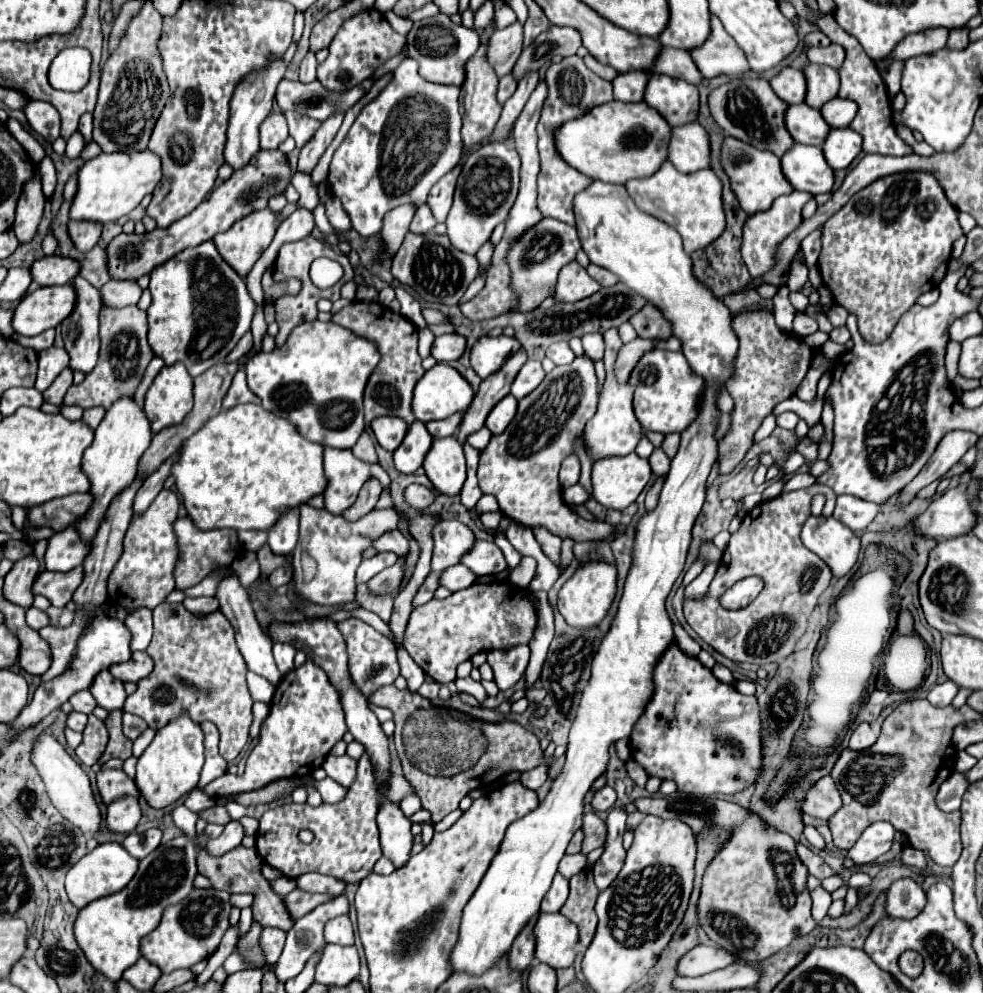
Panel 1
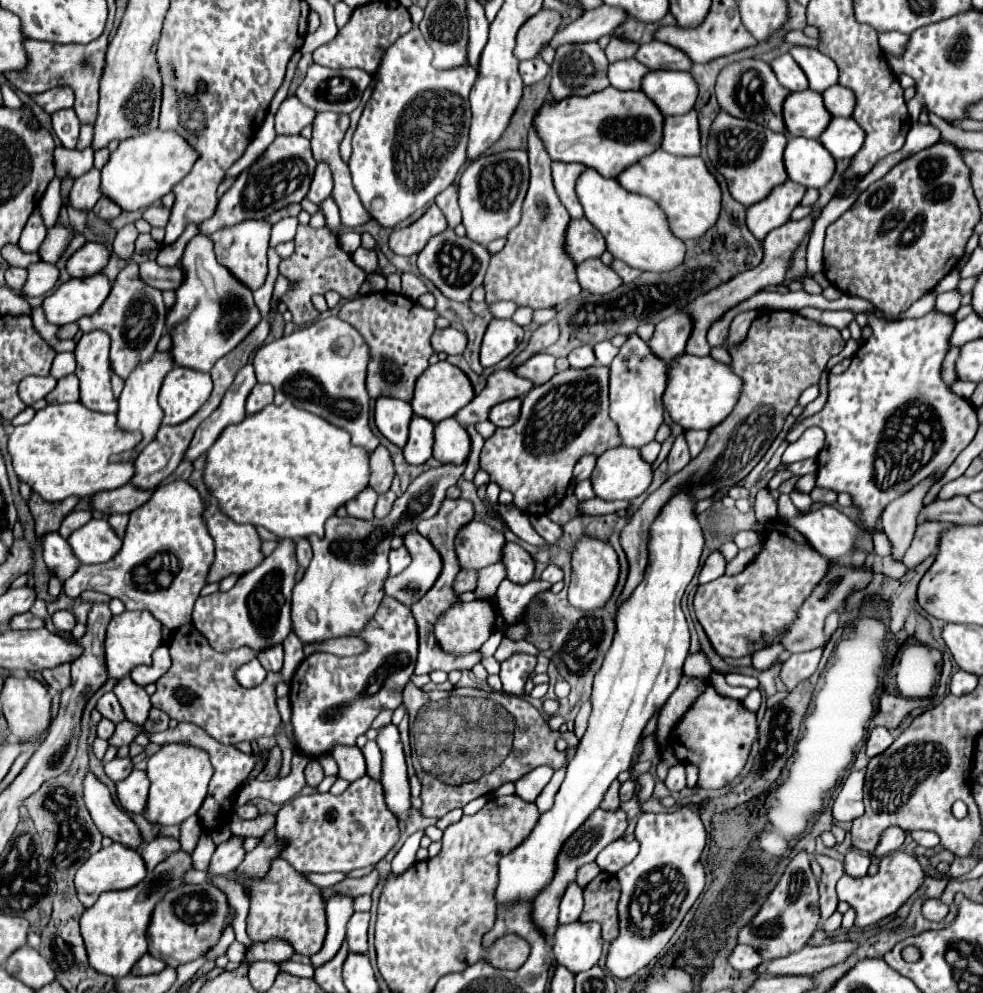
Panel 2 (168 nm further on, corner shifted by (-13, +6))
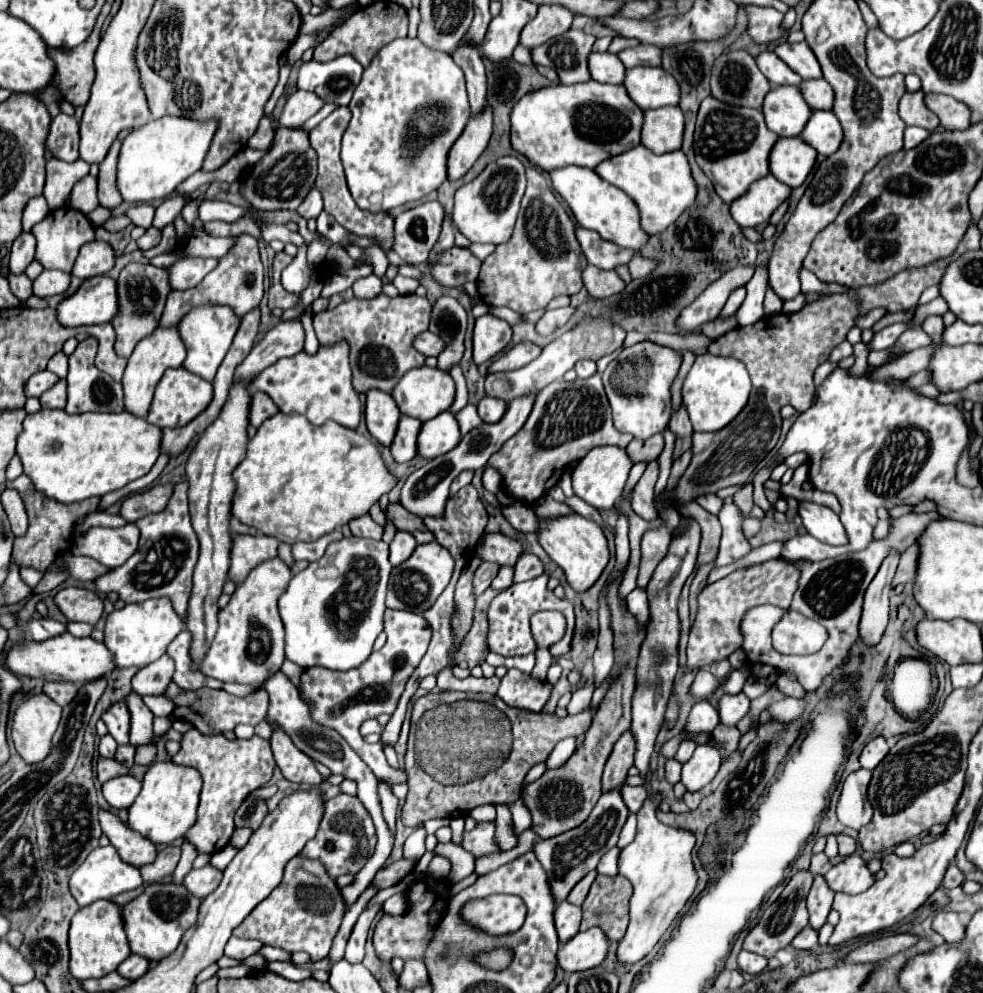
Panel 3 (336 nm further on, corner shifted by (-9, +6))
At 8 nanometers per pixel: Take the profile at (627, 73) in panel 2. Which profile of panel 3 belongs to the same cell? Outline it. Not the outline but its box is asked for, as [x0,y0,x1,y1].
[588,51,626,85]

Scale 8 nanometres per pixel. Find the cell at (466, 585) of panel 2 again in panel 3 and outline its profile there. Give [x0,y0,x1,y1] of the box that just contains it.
[474,563,500,595]

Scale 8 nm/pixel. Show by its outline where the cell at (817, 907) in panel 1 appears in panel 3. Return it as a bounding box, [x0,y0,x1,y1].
[806,875,834,929]

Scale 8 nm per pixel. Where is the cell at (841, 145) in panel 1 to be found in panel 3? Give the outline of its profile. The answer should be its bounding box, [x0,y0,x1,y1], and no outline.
[802,111,842,155]

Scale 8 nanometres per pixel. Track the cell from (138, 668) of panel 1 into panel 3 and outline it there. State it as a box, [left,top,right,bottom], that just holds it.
[132,655,174,697]

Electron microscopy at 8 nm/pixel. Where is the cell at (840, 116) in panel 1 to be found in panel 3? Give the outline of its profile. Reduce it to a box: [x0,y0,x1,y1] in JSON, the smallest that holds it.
[800,79,834,109]

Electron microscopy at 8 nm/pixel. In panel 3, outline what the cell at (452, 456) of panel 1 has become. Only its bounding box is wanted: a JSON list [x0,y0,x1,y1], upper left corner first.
[416,411,460,459]

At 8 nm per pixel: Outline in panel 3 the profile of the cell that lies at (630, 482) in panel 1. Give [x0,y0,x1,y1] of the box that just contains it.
[572,445,632,511]

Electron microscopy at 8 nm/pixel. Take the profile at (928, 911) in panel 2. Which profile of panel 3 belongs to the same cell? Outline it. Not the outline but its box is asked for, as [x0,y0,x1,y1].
[932,911,966,943]

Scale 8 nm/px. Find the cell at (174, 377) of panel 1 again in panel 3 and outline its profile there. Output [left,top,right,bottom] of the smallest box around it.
[146,367,212,427]

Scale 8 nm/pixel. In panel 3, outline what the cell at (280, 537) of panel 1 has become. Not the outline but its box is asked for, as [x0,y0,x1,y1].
[202,559,292,689]

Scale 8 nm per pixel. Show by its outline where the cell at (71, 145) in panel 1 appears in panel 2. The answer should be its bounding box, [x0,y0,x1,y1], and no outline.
[54,147,94,179]

